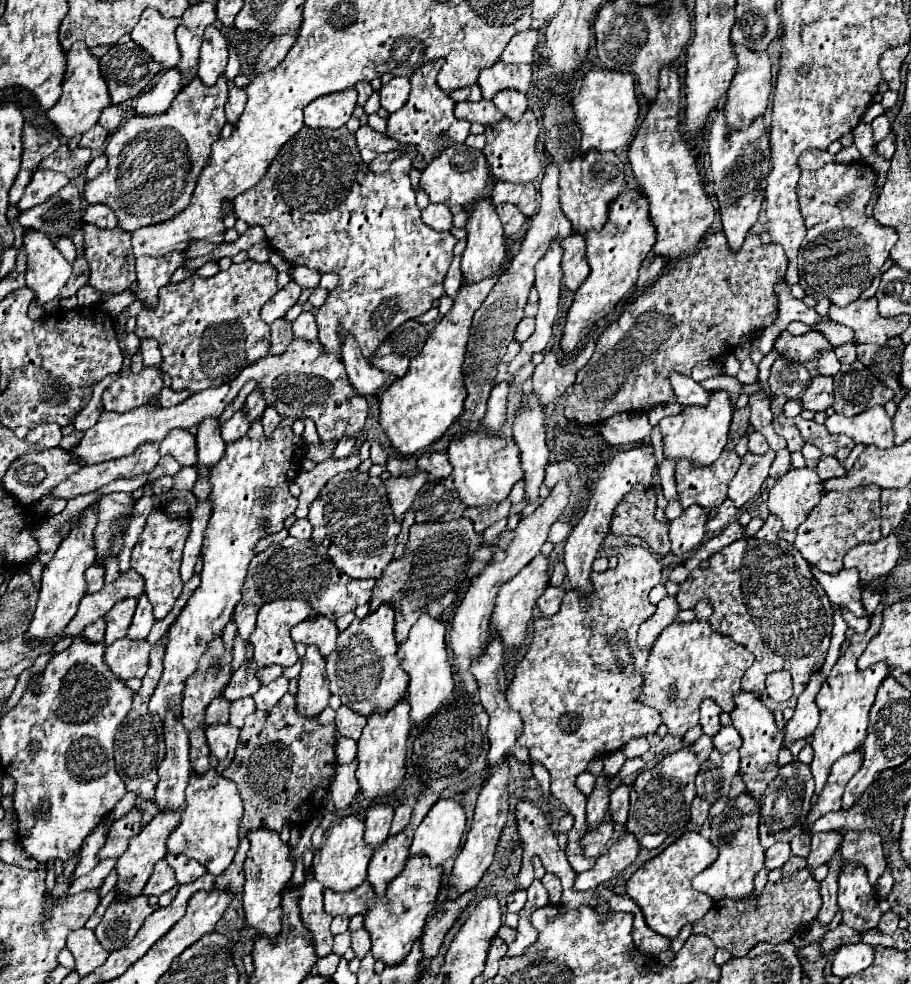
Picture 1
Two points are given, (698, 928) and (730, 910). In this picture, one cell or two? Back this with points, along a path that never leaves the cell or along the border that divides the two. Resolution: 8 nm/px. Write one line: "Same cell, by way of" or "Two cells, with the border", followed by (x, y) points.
Same cell, by way of (716, 921)

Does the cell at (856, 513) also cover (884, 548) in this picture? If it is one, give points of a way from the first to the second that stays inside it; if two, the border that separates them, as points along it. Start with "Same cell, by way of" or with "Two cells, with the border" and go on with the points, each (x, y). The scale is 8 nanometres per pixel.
Two cells, with the border (844, 568), (845, 555), (853, 547), (866, 542), (876, 543), (882, 537)

